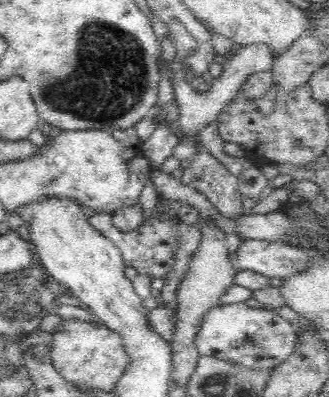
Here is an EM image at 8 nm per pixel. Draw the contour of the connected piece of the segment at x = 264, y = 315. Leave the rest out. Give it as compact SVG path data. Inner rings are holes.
M244 302L220 304L205 313L195 344L200 356L214 356L245 368L267 370L285 362L296 347L298 329L275 311L249 307Z

